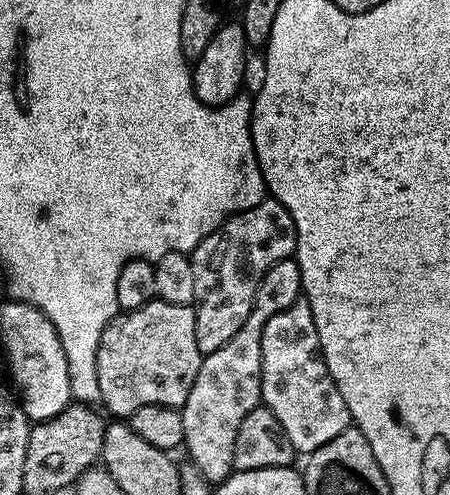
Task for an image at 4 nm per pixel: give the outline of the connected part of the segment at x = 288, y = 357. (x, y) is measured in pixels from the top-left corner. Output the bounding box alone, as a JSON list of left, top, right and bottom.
[260,300,352,454]

